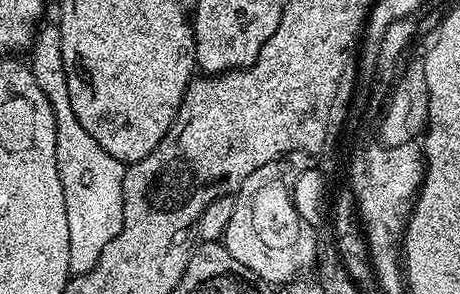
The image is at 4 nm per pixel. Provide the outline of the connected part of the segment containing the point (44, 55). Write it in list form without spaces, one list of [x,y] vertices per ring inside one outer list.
[[[45,23],[38,28],[31,46],[32,53],[33,77],[51,103],[53,114],[57,120],[55,159],[57,160],[59,183],[62,184],[63,189],[63,203],[67,209],[69,272],[73,275],[90,273],[95,267],[99,255],[103,255],[103,247],[107,247],[107,243],[111,243],[111,239],[115,239],[115,235],[119,235],[119,231],[123,227],[123,179],[125,178],[126,166],[119,159],[107,155],[107,151],[103,151],[103,147],[99,147],[99,143],[95,143],[95,139],[91,139],[91,135],[87,135],[87,131],[83,131],[83,127],[79,127],[79,119],[75,119],[75,111],[71,111],[71,99],[67,95],[67,75],[63,67],[61,31],[56,24],[50,23],[48,25]]]

